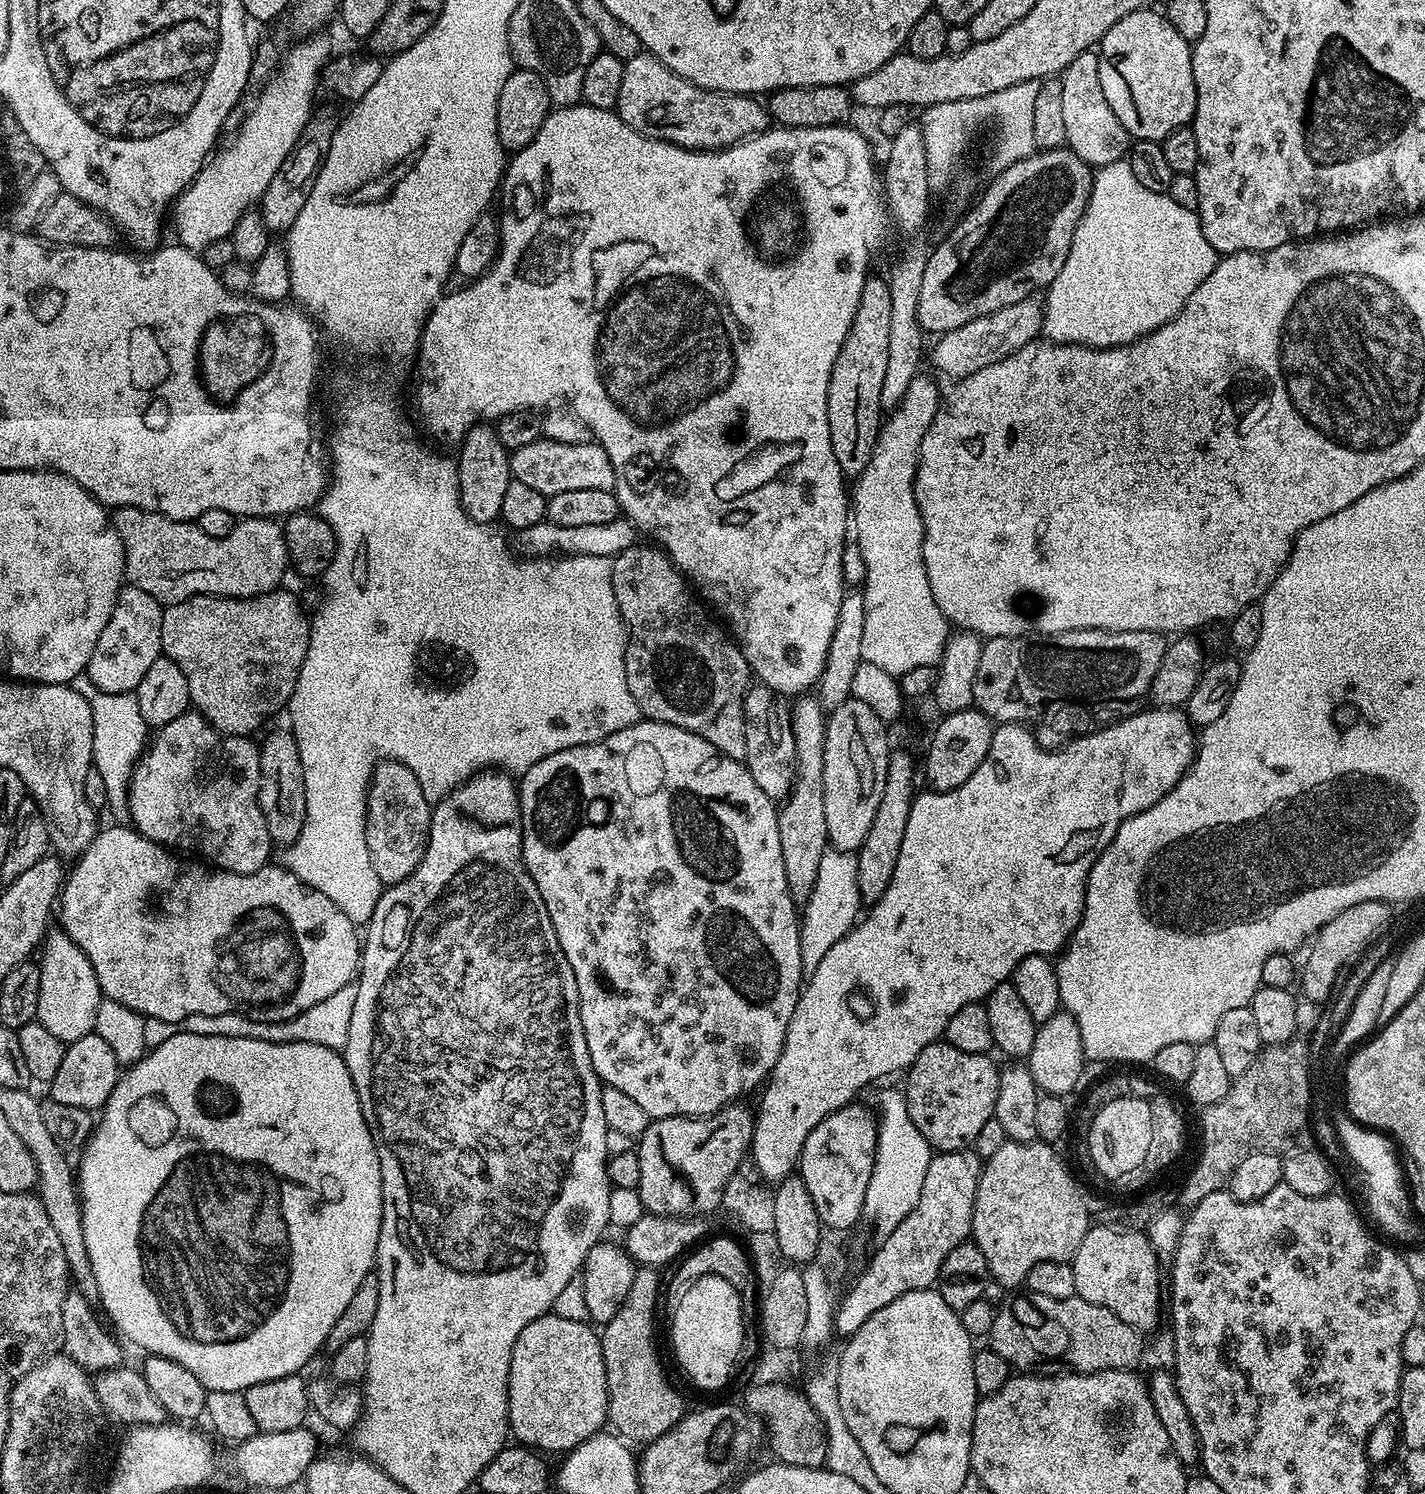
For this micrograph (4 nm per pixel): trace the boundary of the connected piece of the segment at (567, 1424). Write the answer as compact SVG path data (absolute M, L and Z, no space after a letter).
M555 1314L539 1316L534 1322L530 1322L530 1326L526 1326L526 1330L522 1330L522 1334L518 1334L518 1342L514 1342L514 1350L510 1354L510 1374L508 1375L508 1426L513 1437L517 1436L519 1443L525 1448L539 1450L541 1453L549 1454L548 1452L560 1452L559 1454L567 1454L572 1449L577 1448L582 1442L586 1442L586 1438L596 1435L605 1427L608 1419L608 1387L606 1386L606 1362L602 1358L602 1346L597 1329L588 1322L570 1322L570 1318L558 1318Z

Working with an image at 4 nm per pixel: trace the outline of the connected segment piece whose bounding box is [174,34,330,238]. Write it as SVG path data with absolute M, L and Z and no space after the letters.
M320 34L313 35L309 40L312 40L309 44L296 44L289 52L287 49L283 53L282 63L263 85L264 93L257 98L256 105L241 122L236 137L205 163L187 190L175 201L174 216L176 212L182 235L204 236L203 238L231 237L238 218L242 218L242 214L259 201L266 183L264 160L276 162L282 156L282 152L272 148L272 139L276 136L272 128L299 130L314 112L312 95L316 92L316 84L318 88L321 83L330 55L328 56L328 44Z

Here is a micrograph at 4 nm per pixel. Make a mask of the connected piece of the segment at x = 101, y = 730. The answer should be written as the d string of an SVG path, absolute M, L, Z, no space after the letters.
M92 690L87 693L87 698L90 702L90 714L94 714L92 767L98 770L98 774L102 774L108 808L123 813L128 806L128 783L132 777L132 769L144 755L144 749L150 740L150 729L140 717L135 695Z

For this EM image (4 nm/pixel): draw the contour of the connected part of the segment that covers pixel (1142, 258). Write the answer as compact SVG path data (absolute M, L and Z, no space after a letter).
M1127 159L1114 161L1110 165L1101 167L1093 175L1092 193L1086 210L1074 230L1074 242L1070 242L1070 254L1066 254L1066 266L1062 266L1062 270L1058 270L1058 278L1054 278L1054 282L1046 289L1048 297L1045 295L1042 300L1044 305L1043 335L1053 344L1085 344L1088 348L1117 348L1123 344L1140 340L1146 334L1158 330L1166 322L1170 322L1180 313L1182 306L1186 306L1190 294L1194 294L1194 290L1198 290L1198 286L1202 286L1202 282L1206 282L1206 278L1210 278L1217 259L1218 254L1214 250L1214 246L1210 246L1210 242L1206 242L1206 234L1202 234L1200 217L1195 212L1186 210L1186 206L1178 206L1178 202L1174 202L1174 198L1170 198L1167 192L1146 190L1146 186L1142 186L1142 182L1138 182L1138 178L1134 178L1134 170L1130 170Z

